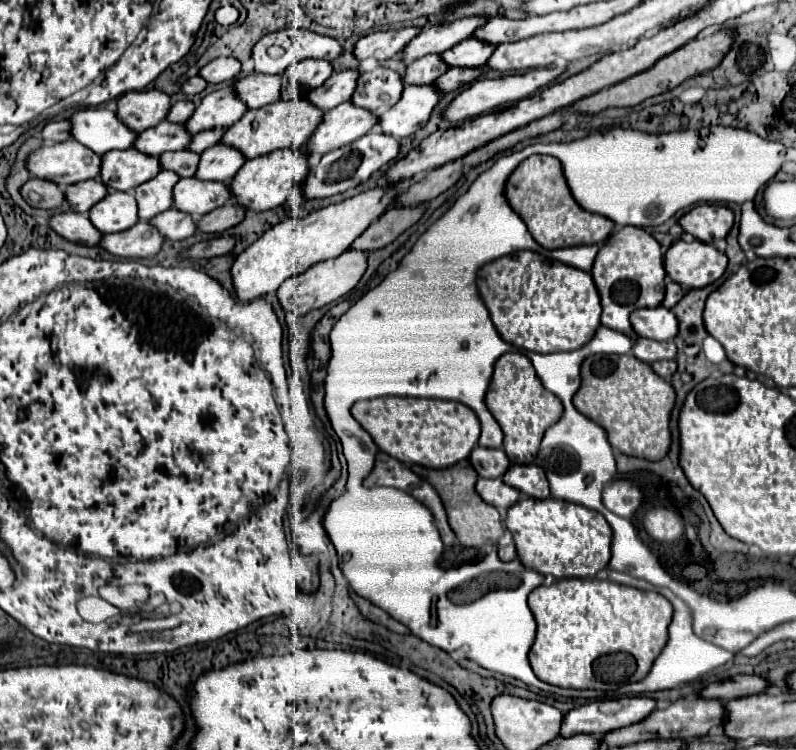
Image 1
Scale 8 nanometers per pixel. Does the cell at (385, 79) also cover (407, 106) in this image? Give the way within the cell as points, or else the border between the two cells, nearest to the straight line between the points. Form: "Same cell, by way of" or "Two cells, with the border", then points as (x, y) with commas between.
Two cells, with the border (379, 117), (381, 114), (383, 114), (383, 112), (388, 112), (389, 108), (392, 108), (395, 104), (397, 104), (397, 102), (399, 102), (405, 84)

